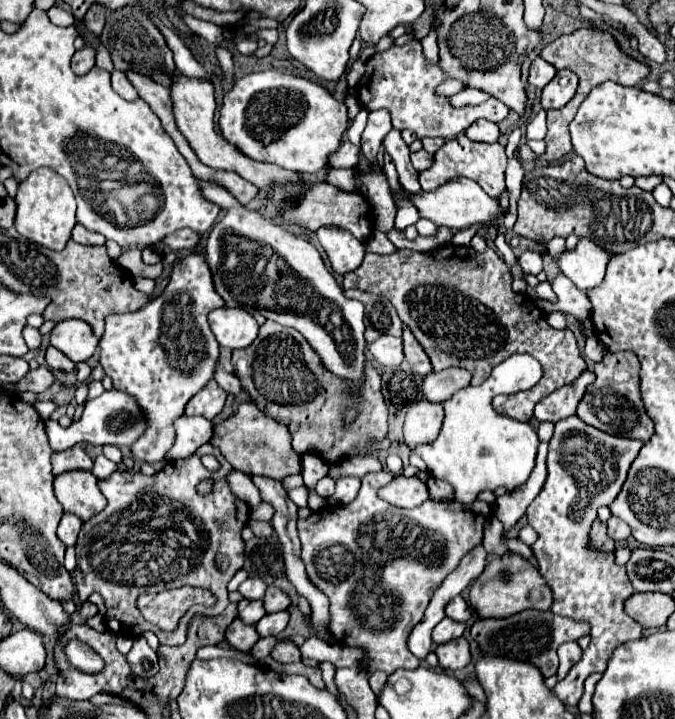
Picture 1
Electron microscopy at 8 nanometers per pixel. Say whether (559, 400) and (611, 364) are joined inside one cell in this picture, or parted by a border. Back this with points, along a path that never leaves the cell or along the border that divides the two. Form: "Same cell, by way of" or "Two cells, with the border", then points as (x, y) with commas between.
Two cells, with the border (576, 414), (578, 403), (580, 403), (580, 401), (582, 400), (582, 397), (584, 396), (586, 389), (595, 381), (596, 374), (594, 371)

